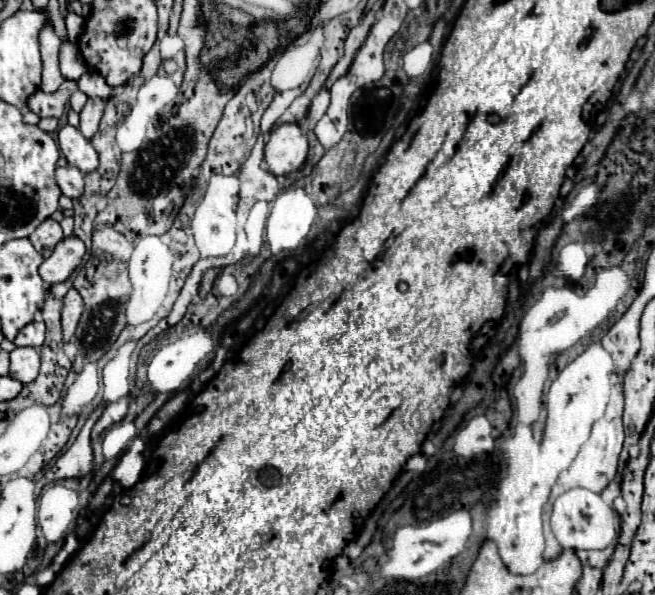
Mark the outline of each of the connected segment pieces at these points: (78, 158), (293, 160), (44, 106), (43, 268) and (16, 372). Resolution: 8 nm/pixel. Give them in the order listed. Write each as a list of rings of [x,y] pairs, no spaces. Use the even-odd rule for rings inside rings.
[[[69,124],[59,130],[59,148],[65,154],[67,162],[79,168],[83,174],[93,172],[99,164],[99,156],[91,146],[91,142],[85,140],[83,134]]]
[[[297,124],[277,126],[265,144],[265,162],[269,172],[285,176],[299,170],[307,158],[307,138]]]
[[[63,80],[63,84],[59,86],[57,92],[47,94],[43,90],[35,92],[35,96],[31,96],[31,100],[27,100],[29,110],[33,110],[39,118],[61,118],[65,104],[69,102],[69,96],[77,90],[77,82],[75,80]]]
[[[77,236],[63,238],[55,246],[53,254],[47,260],[43,260],[43,264],[39,266],[39,276],[49,286],[51,282],[53,284],[65,282],[71,276],[71,272],[81,264],[83,254],[85,254],[85,244]]]
[[[15,348],[11,352],[11,370],[9,376],[29,384],[39,374],[39,350],[37,348]]]

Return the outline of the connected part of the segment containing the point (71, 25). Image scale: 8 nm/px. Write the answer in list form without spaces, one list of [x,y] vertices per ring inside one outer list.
[[[74,12],[67,14],[65,17],[65,25],[71,42],[75,42],[75,40],[77,40],[77,36],[81,35],[81,32],[84,30],[84,24],[85,20],[83,17],[75,14]]]

